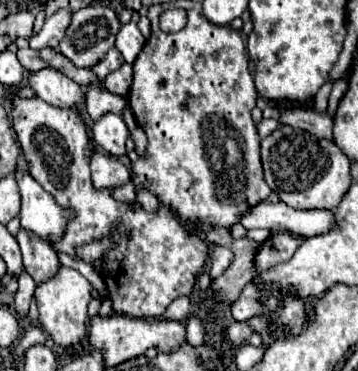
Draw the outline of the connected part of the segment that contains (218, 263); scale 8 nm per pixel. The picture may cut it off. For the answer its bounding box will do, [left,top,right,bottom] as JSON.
[209,247,233,277]

